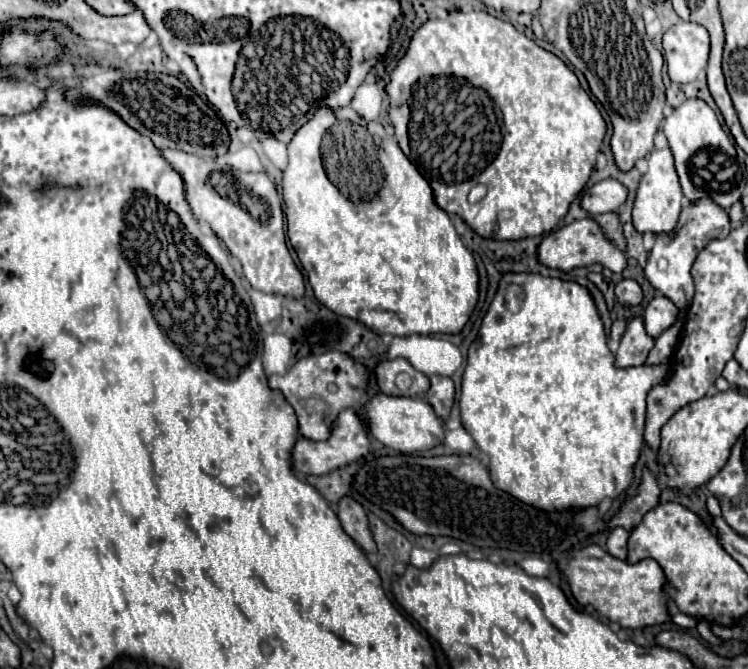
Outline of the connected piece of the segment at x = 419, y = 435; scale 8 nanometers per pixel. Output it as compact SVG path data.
M379 392L357 408L357 416L365 422L371 438L375 438L381 444L385 444L387 448L393 448L403 454L433 448L443 440L443 422L435 416L433 408L421 398L387 396L383 392Z

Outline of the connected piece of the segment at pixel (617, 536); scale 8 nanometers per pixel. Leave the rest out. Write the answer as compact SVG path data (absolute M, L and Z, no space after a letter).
M613 528L607 538L607 552L619 560L627 558L627 540L629 532L625 528Z

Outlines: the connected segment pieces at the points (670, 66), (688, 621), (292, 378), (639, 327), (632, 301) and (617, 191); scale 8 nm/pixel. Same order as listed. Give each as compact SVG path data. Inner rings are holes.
M679 22L665 32L663 50L669 78L679 84L693 82L707 68L709 34L701 24Z
M669 610L669 616L671 616L671 620L673 620L677 626L681 626L681 628L693 628L693 626L697 624L695 618L691 618L691 616L683 614L683 612L673 612L673 610Z
M325 352L297 360L283 376L269 376L269 386L279 390L293 406L299 420L299 434L309 440L323 440L329 434L329 426L335 420L335 414L339 414L343 408L357 406L363 400L367 374L361 364L343 352Z
M633 318L627 324L627 330L621 338L619 350L615 354L615 364L619 368L629 368L629 366L643 366L647 360L647 354L653 350L655 338L651 338L645 332L643 318Z
M625 278L615 286L615 298L621 306L637 306L643 300L643 290L635 280Z
M607 178L585 190L581 198L581 208L587 210L589 214L605 214L623 206L625 198L627 198L627 188L621 182Z

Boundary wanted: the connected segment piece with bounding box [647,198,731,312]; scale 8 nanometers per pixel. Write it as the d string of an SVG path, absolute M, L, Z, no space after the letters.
M705 198L703 202L695 202L695 206L691 206L691 204L685 206L673 234L659 234L655 238L655 246L647 258L647 280L649 280L649 284L655 290L659 290L663 296L667 296L677 306L677 310L681 310L681 312L689 310L693 296L695 296L691 266L711 238L723 236L729 230L731 228L729 228L727 212L719 210L719 206L715 206L715 202L707 202L707 198Z

